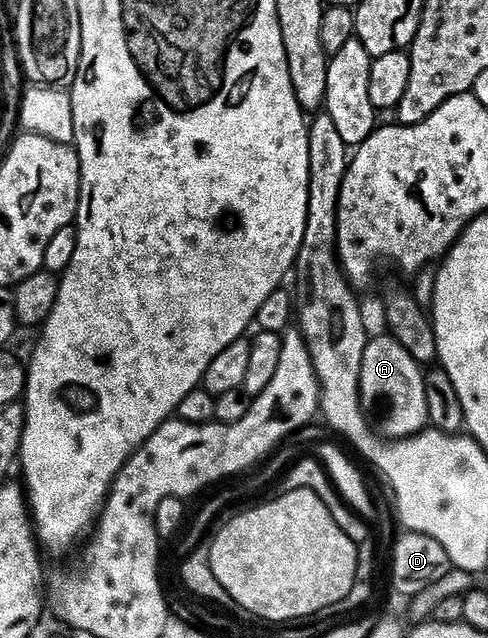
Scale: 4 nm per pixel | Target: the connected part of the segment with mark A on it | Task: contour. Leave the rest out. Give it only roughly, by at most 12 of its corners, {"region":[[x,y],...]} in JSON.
{"region":[[387,332],[360,351],[360,404],[385,439],[429,425],[421,363]]}

